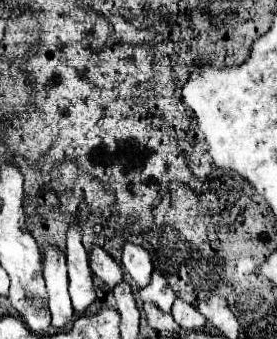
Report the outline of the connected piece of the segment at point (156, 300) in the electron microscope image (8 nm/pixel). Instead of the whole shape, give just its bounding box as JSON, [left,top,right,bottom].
[139,271,175,313]

